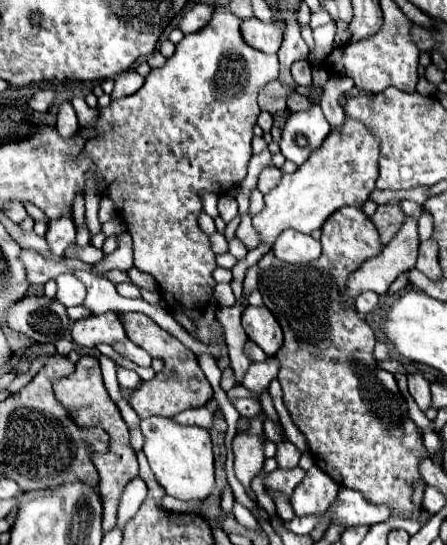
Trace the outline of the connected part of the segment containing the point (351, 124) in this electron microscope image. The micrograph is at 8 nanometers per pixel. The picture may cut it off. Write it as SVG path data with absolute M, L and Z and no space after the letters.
M348 119L340 131L332 131L322 147L298 167L296 173L284 175L282 181L264 195L264 209L252 217L252 225L260 235L260 243L274 245L276 237L286 229L312 233L340 207L362 207L376 189L378 179L378 139L360 121Z

